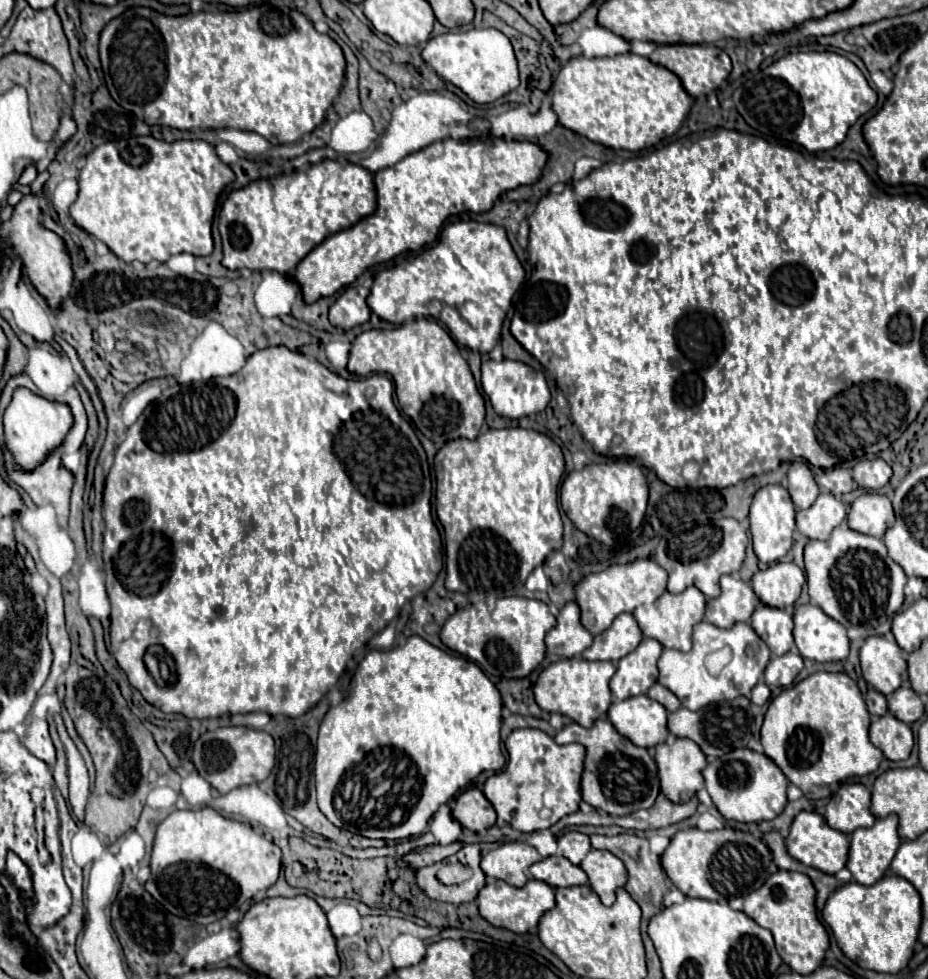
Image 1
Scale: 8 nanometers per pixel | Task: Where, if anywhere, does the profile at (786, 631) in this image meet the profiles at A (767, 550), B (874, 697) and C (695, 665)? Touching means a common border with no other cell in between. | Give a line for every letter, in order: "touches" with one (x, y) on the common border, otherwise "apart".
A: apart
B: apart
C: touches (760, 637)

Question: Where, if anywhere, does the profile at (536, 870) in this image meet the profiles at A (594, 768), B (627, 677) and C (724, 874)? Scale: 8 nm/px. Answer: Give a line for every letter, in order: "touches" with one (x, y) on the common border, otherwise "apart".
A: apart
B: apart
C: apart

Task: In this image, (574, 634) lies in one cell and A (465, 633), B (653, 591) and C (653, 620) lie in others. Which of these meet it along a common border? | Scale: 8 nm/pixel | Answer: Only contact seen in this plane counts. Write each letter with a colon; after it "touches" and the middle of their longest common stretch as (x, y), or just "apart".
A: touches (547, 633)
B: touches (581, 620)
C: apart

